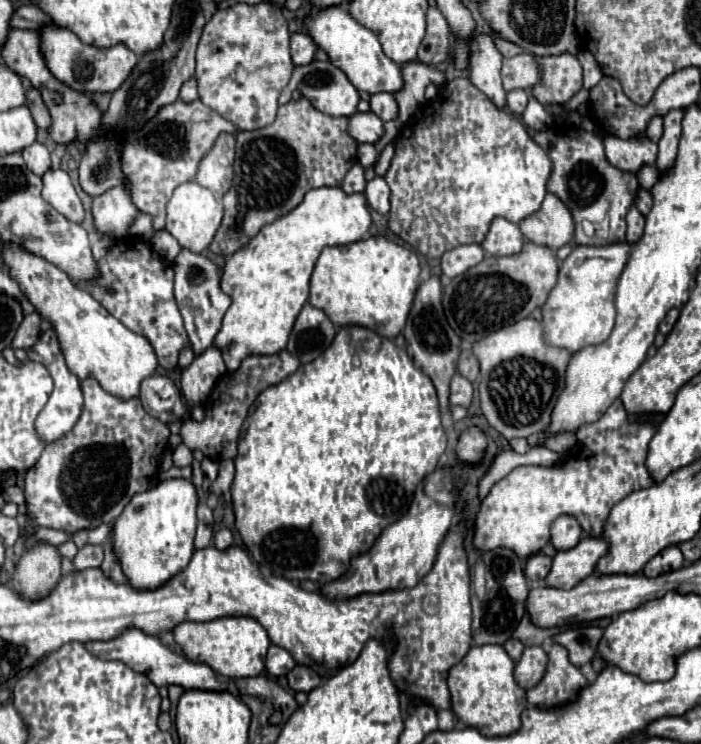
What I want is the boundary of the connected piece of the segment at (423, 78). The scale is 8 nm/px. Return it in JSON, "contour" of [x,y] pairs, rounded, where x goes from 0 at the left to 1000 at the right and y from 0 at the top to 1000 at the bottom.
{"contour":[[[579,83],[573,89],[573,102],[576,102],[576,118],[562,126],[568,142],[571,142],[571,153],[562,164],[551,164],[551,180],[548,185],[535,194],[535,199],[539,207],[545,200],[559,191],[568,180],[568,175],[585,161],[585,156],[593,151],[593,145],[599,140],[605,140],[605,121],[613,116],[613,113],[622,113],[625,118],[639,113],[639,105],[633,97],[616,91],[616,89],[608,89],[602,83]]]}

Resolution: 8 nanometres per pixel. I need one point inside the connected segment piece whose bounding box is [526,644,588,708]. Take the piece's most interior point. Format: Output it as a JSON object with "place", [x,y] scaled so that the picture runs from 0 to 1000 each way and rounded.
{"place":[802,914]}

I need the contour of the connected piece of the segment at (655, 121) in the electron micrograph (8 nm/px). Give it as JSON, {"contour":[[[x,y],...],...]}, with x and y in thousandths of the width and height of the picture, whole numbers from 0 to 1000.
{"contour":[[[930,156],[922,169],[922,183],[930,191],[939,191],[944,185],[944,156]]]}

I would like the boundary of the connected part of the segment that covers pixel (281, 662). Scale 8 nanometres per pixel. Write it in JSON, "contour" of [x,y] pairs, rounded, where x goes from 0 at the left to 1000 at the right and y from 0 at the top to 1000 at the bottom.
{"contour":[[[394,866],[385,868],[385,874],[379,879],[379,903],[382,906],[388,906],[388,909],[405,909],[419,895],[422,895],[422,887],[419,887],[419,882],[411,874],[405,874],[405,871],[394,868]]]}

